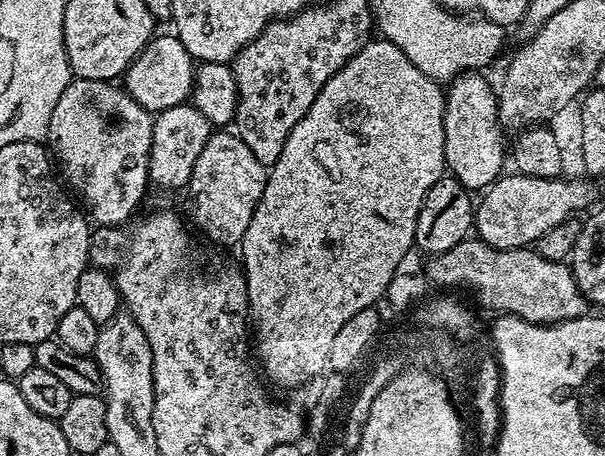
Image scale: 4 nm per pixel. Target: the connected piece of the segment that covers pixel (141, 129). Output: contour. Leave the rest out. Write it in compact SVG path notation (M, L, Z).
M76 78L59 97L54 112L51 113L46 140L61 179L70 190L74 190L73 195L93 223L118 226L135 215L133 212L150 184L148 168L153 121L151 111L142 108L123 87L112 82Z

